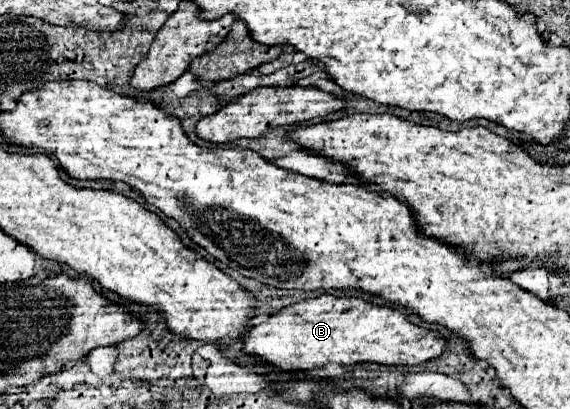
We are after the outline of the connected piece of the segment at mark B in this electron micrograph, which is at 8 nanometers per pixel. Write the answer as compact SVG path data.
M331 294L307 298L277 310L243 334L243 354L259 358L277 372L313 370L329 362L341 366L361 362L387 366L423 364L437 358L443 350L443 338L435 338L431 330L413 326L397 308L377 306L363 298L335 298Z

